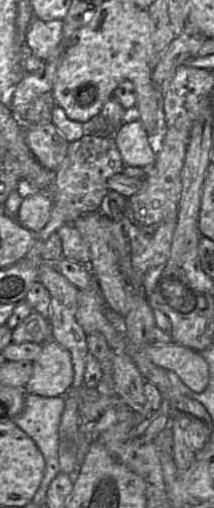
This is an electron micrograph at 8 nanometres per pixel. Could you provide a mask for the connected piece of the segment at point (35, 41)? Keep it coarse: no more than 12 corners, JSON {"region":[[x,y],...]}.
{"region":[[34,18],[26,46],[43,61],[63,51],[63,20]]}

